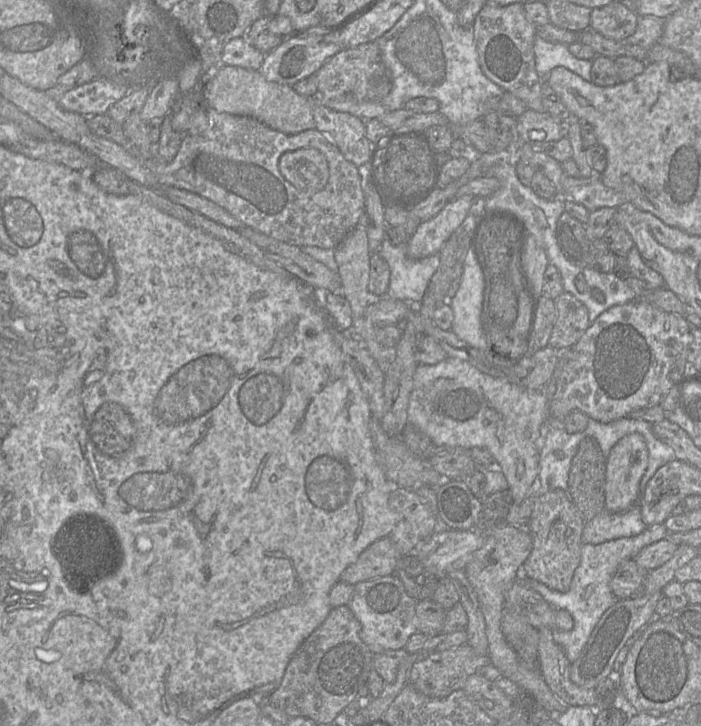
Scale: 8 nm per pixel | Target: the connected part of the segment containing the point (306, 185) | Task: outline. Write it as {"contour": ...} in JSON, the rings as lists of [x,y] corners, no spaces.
{"contour":[[[297,149],[280,157],[279,171],[282,176],[306,194],[321,191],[329,179],[328,163],[316,149]]]}

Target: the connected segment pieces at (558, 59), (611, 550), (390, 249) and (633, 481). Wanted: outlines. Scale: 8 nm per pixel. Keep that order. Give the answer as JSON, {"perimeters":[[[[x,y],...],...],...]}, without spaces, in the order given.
{"perimeters":[[[[536,36],[533,49],[535,54],[535,69],[538,76],[542,79],[542,82],[546,82],[548,80],[549,73],[555,67],[567,68],[568,70],[579,75],[584,80],[591,82],[592,60],[583,60],[576,58],[570,53],[568,45],[557,42],[548,42],[543,38]]],[[[662,523],[651,525],[636,536],[618,538],[601,544],[583,543],[579,566],[574,572],[570,589],[565,593],[553,590],[539,581],[529,580],[529,586],[538,592],[546,602],[554,608],[568,611],[573,617],[574,626],[570,631],[552,629],[554,641],[563,649],[570,663],[579,657],[605,611],[619,600],[610,586],[618,565],[626,559],[634,558],[646,546],[667,538],[668,534],[670,532]]],[[[387,233],[380,247],[380,255],[388,264],[390,281],[385,297],[420,304],[431,278],[438,269],[438,254],[412,259],[407,254],[408,242],[392,244]]],[[[631,433],[621,438],[606,459],[605,509],[621,513],[631,508],[637,500],[640,482],[648,466],[649,452],[644,437]]]]}

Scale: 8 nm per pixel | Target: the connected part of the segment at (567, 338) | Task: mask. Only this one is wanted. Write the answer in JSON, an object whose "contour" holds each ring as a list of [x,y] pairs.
{"contour":[[[565,291],[555,304],[557,318],[548,345],[563,352],[576,344],[590,326],[589,312],[573,294]]]}

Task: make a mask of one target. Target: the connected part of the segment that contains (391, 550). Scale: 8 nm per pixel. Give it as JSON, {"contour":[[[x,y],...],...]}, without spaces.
{"contour":[[[387,536],[369,545],[341,574],[340,581],[356,585],[382,576],[394,575],[402,555]]]}

